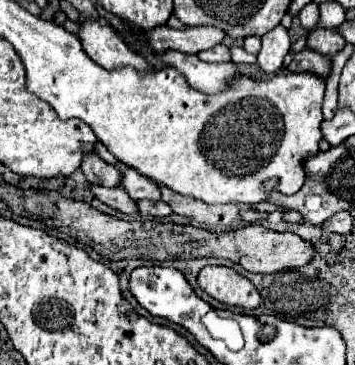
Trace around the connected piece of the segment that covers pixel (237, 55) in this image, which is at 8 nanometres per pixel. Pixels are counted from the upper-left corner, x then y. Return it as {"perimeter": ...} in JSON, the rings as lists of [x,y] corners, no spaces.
{"perimeter":[[[230,48],[230,56],[232,56],[232,62],[234,64],[240,64],[240,62],[248,62],[248,64],[252,64],[252,62],[256,62],[256,56],[254,54],[248,54],[244,48]]]}

